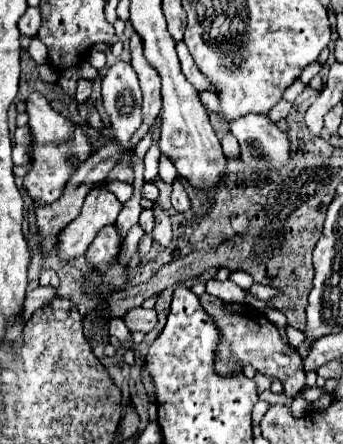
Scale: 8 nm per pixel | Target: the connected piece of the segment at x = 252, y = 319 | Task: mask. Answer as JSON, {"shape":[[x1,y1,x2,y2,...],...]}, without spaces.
{"shape":[[211,294,201,296,201,306,215,318,217,326,223,332,223,342,217,348,217,360,215,360,217,372,231,374,235,368,243,368,245,364,251,364,257,372,277,378,283,384,287,396,295,396,301,392,301,388,305,384,303,358,293,346,289,346,281,340,277,326,271,324,265,314,261,314,259,310,245,306,245,304,223,302]]}

